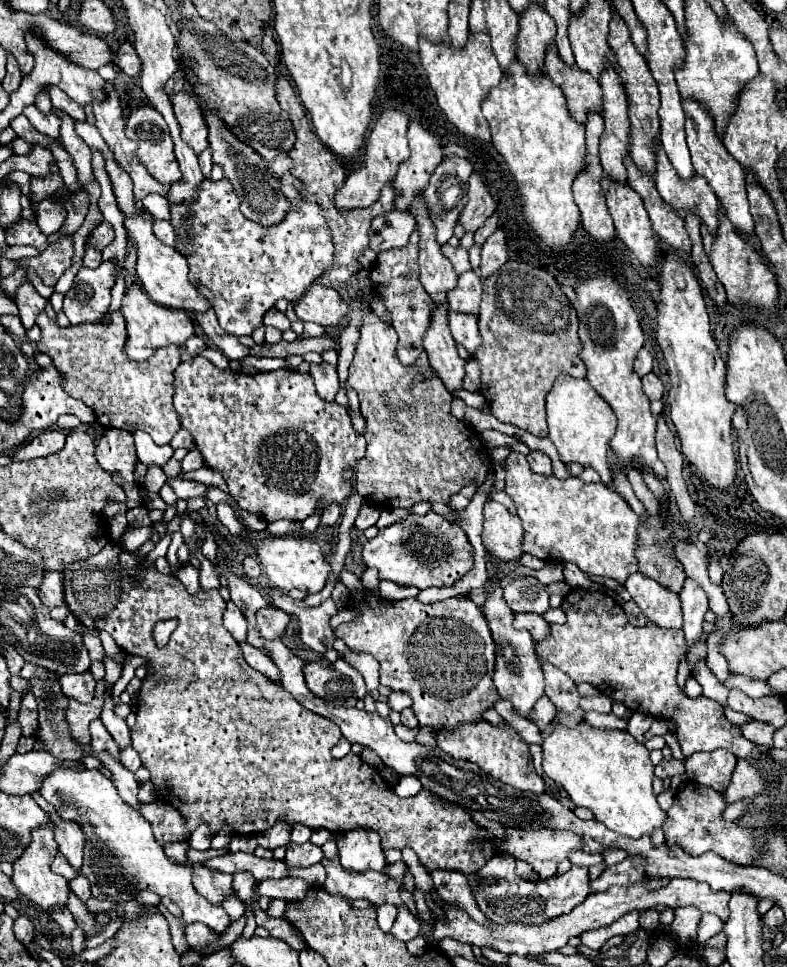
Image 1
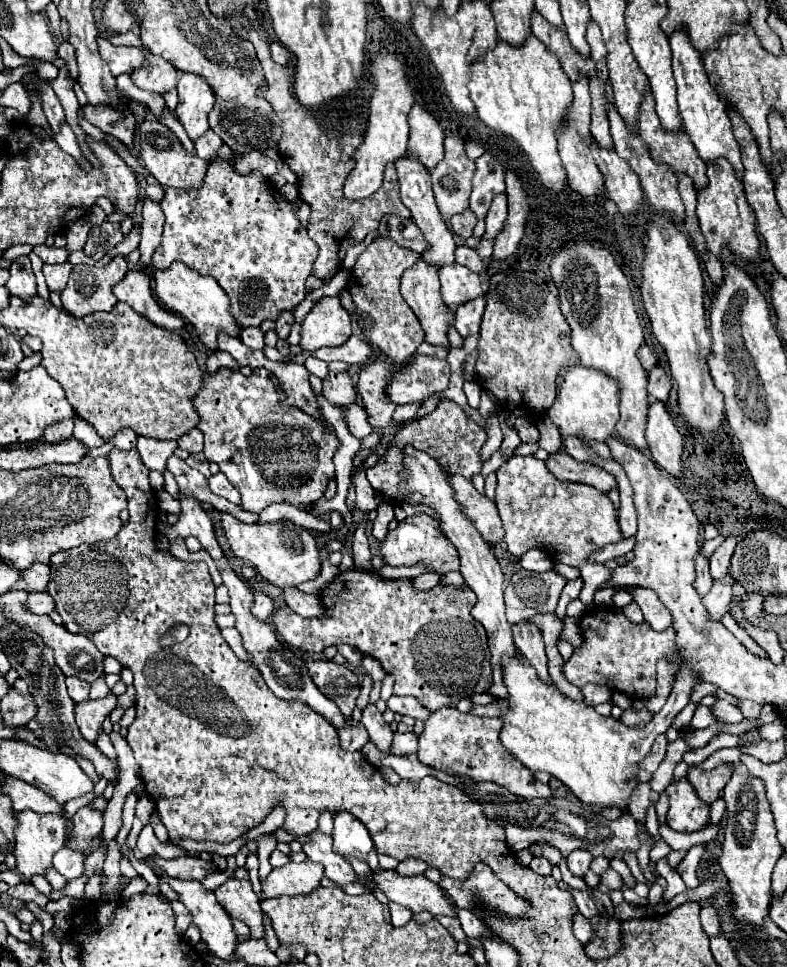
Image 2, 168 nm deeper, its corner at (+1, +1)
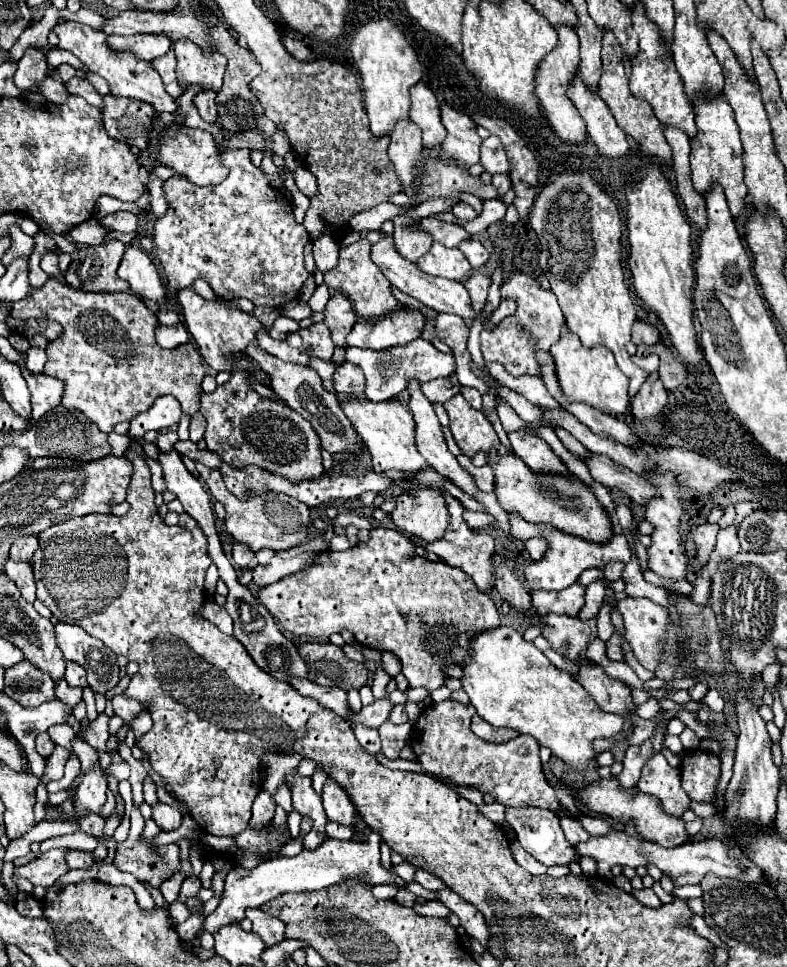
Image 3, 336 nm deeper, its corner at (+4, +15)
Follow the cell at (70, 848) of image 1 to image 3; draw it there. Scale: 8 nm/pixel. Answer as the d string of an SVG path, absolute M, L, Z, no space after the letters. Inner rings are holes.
M100 767L86 771L76 791L76 801L74 801L76 813L80 811L98 813L106 801L106 791L108 791L108 781L104 777L104 771Z

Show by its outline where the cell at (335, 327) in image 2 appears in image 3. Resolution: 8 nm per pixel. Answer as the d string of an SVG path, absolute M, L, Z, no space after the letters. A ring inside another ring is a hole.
M334 293L330 297L330 301L326 303L326 311L324 311L324 323L330 327L332 331L332 341L336 347L346 349L346 335L350 333L350 329L356 323L356 311L354 305L348 301L346 295L342 293Z

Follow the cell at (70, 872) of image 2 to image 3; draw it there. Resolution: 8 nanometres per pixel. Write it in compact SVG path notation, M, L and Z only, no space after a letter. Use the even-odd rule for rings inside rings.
M70 849L68 855L66 855L66 861L68 861L68 867L70 869L90 869L94 865L92 857L84 851L76 851L76 849Z

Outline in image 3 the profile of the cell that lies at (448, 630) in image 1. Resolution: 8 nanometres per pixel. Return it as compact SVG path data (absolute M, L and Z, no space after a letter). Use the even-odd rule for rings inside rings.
M378 527L370 531L368 541L372 541L372 549L358 545L342 553L320 553L308 569L304 567L302 571L284 577L274 585L262 587L258 591L258 599L288 633L318 639L348 629L360 645L394 653L402 663L402 673L408 679L410 687L424 687L428 691L434 691L442 687L444 679L448 677L444 667L456 665L470 655L472 633L480 633L484 629L494 629L500 625L498 609L494 601L486 593L478 591L474 581L460 569L450 567L444 561L432 563L422 557L408 557L414 545L400 531ZM306 597L316 607L306 607ZM370 603L372 607L368 607Z

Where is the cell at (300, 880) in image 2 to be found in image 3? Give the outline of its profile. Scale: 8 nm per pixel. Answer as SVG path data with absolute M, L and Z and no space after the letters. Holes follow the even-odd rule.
M370 833L368 841L328 839L326 843L322 843L314 851L302 849L302 853L296 857L276 857L276 859L264 861L262 865L258 865L256 869L250 869L250 871L246 871L242 867L234 867L226 875L226 887L224 887L222 903L218 905L218 909L212 915L206 917L202 929L206 933L214 935L226 925L240 923L246 917L244 915L246 909L262 907L264 903L276 899L282 893L290 893L290 891L320 891L320 889L334 885L336 881L350 879L350 877L370 881L372 885L394 883L394 879L396 879L394 869L386 871L380 863L380 841L382 841L382 837L376 833Z

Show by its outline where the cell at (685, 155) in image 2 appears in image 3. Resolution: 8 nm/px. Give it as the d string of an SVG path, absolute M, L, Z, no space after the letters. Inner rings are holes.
M640 1L634 3L632 9L632 25L640 37L640 49L638 53L632 57L632 75L630 75L630 91L636 97L642 97L644 101L648 101L658 117L660 123L666 125L674 125L682 131L688 133L688 137L696 137L696 123L694 123L694 109L690 105L690 101L686 101L686 95L682 91L682 77L678 77L678 71L674 69L674 61L670 57L670 47L666 47L666 43L662 41L662 35L658 33L658 25L652 23Z

